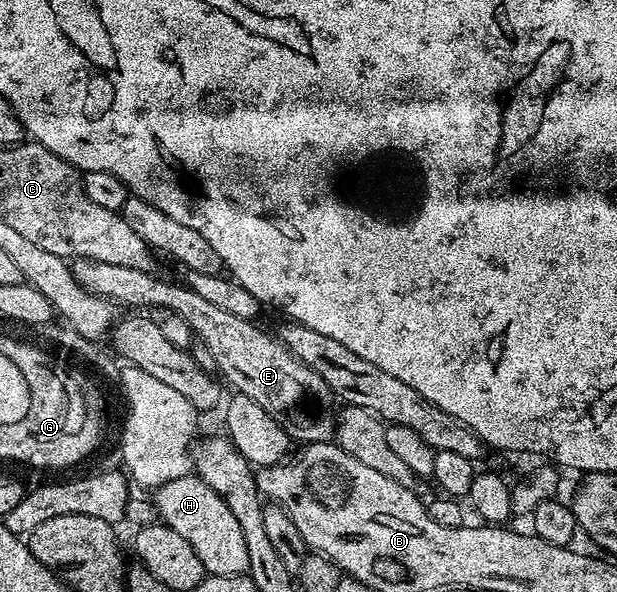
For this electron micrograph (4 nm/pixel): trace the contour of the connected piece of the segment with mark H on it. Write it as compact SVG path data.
M192 473L181 477L177 481L169 481L164 487L154 488L153 502L158 518L166 523L173 533L181 533L189 545L193 545L193 550L197 552L197 557L201 557L201 565L208 575L242 575L249 565L249 553L245 550L245 533L241 533L241 525L237 525L237 517L229 513L229 505L205 481L198 475Z

